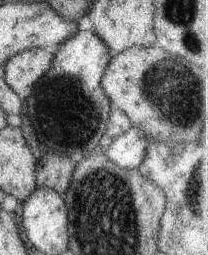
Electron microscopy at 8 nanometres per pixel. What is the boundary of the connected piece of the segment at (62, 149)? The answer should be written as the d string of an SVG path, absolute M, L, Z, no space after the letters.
M78 30L72 37L63 41L57 48L53 50L54 59L50 69L36 81L34 89L28 97L26 107L28 107L28 115L32 121L32 127L36 131L38 141L43 151L50 149L56 153L64 153L76 161L88 158L92 155L92 151L96 149L98 141L104 133L109 120L109 113L112 108L110 99L106 97L104 89L102 89L102 76L106 71L106 66L110 63L110 49L106 45L106 41L102 41L94 31Z

